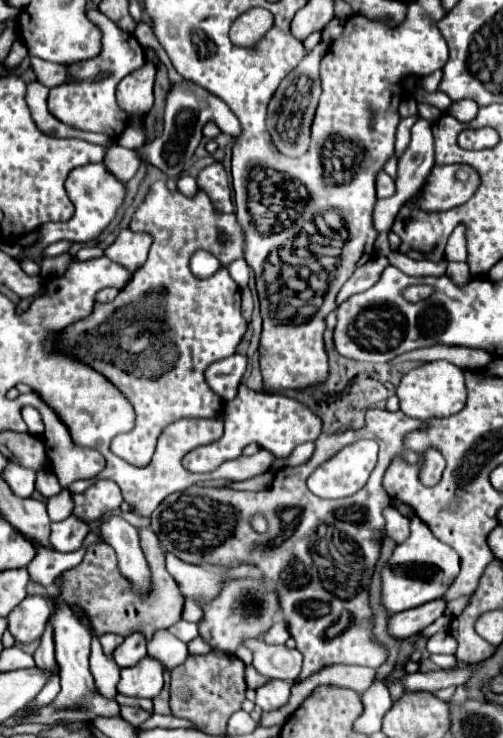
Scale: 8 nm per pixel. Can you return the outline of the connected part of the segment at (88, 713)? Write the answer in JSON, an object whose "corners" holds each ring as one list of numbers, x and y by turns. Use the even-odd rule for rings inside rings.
{"corners":[[44,592,44,596,52,602,52,616,50,616,50,624,54,630,54,644,56,644,56,660,58,660,58,668,60,668,60,684,62,690,56,696,56,700,46,706,46,710,38,710,38,714,34,714,34,718,30,718,30,722,74,722,74,720,84,720,84,722,92,722,96,716,116,716,118,714,118,704,114,700,106,700,102,698,96,688,94,688,94,680,92,674,88,670,88,656,90,656,90,642,92,636,88,632,88,628,80,622,80,618,74,614,74,610,58,600,52,600,48,592]]}

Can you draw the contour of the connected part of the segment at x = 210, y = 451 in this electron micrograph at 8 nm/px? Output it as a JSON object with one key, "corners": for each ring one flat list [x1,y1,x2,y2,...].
{"corners":[[238,386,238,394,224,406,226,420,224,420,224,436,218,442,198,446,190,450,182,464,190,472,212,472,226,460,234,460,242,454,242,448,248,444,260,444,262,448,270,450,276,456,288,456,298,444,314,442,322,432,322,420,302,402,280,396,280,394,266,394,254,392,248,386]]}

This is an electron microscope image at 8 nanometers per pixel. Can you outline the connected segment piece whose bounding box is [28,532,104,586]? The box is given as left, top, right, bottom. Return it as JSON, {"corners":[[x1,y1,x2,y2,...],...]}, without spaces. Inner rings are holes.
{"corners":[[90,532,82,546,76,550,76,552,70,552,70,554,62,554,62,552,56,552,56,550,50,550,50,548,44,548,44,546,38,546,34,540,32,540,32,546,36,546,36,556,34,560,30,562,28,566,28,572,32,576,32,582,38,584,38,586,50,586,56,576,60,576,64,570,70,570,72,566,76,566,86,550,92,546,92,544,98,544,98,542,104,542,104,538,98,536,98,532]]}

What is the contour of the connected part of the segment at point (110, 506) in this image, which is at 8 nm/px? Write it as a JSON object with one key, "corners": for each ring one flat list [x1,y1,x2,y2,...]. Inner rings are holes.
{"corners":[[96,480,86,492,72,494,72,498,72,516,82,522,86,520,86,524,102,518,108,512,118,510,118,506,122,504,122,494,114,480]]}

